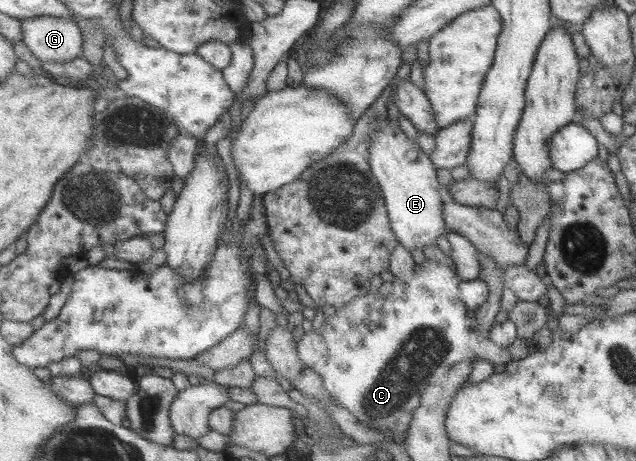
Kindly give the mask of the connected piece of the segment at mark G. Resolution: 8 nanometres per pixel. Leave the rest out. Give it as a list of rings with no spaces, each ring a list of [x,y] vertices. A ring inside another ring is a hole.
[[[42,17],[21,22],[24,24],[23,42],[40,62],[64,63],[82,56],[84,38],[77,21]]]

